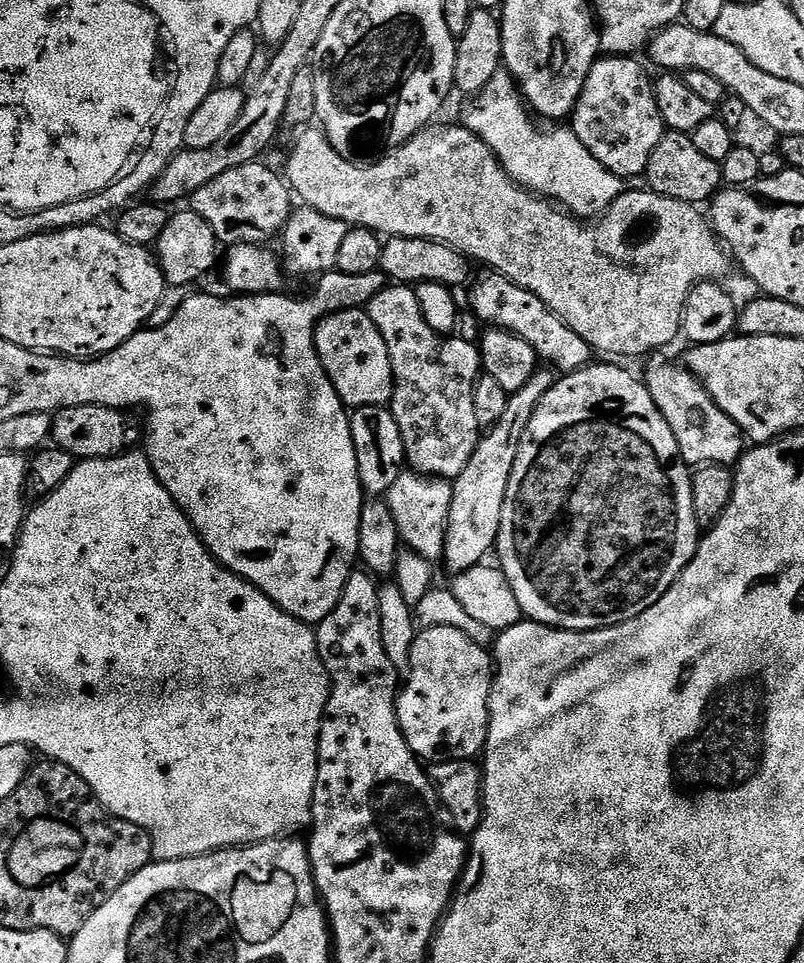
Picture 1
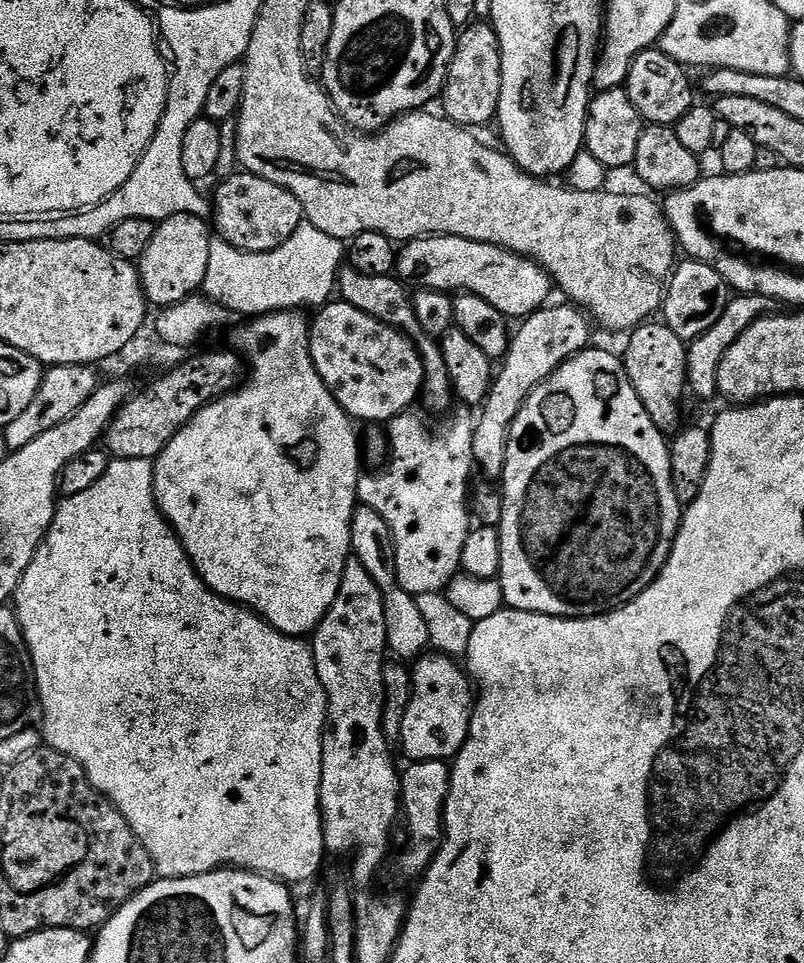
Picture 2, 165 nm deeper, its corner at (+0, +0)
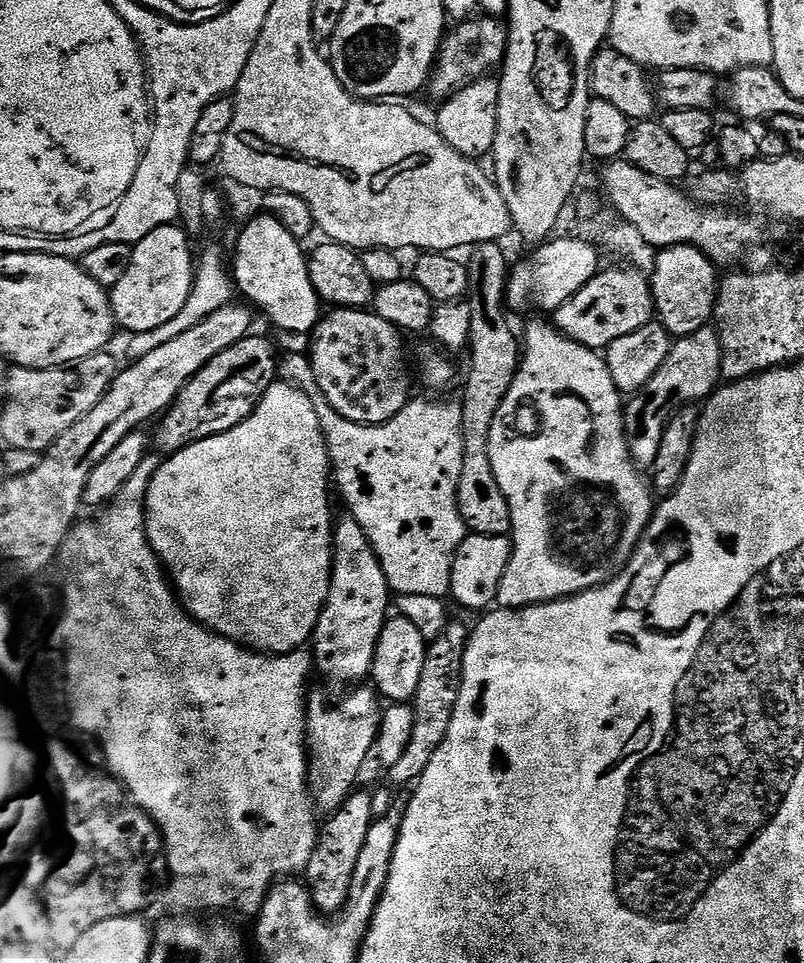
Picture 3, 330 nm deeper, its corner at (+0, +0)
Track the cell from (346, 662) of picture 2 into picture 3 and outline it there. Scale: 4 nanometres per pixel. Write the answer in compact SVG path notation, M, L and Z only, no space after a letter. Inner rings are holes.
M354 518L335 521L332 547L332 585L314 633L314 660L319 671L329 672L336 680L364 682L371 677L380 635L390 619L388 599L394 593L374 545Z

